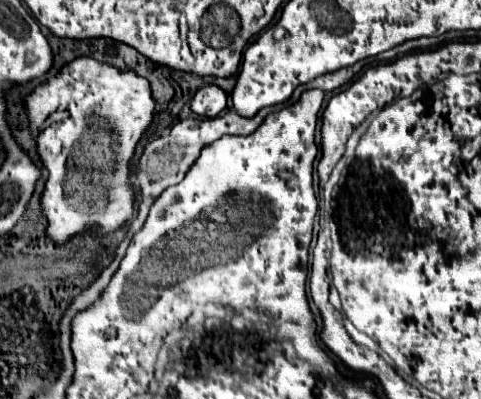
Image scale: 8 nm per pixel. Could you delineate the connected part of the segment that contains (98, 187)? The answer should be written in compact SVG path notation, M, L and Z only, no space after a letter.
M77 58L71 64L63 66L57 76L53 76L45 86L35 88L25 100L31 132L39 146L39 156L43 166L49 170L49 180L45 184L45 192L41 198L43 212L49 220L47 236L63 244L81 234L95 224L103 234L115 232L133 216L135 194L127 184L127 162L133 158L133 148L143 136L145 128L153 120L153 96L149 82L139 78L135 72L119 72L113 66L105 66L95 62L93 58Z

